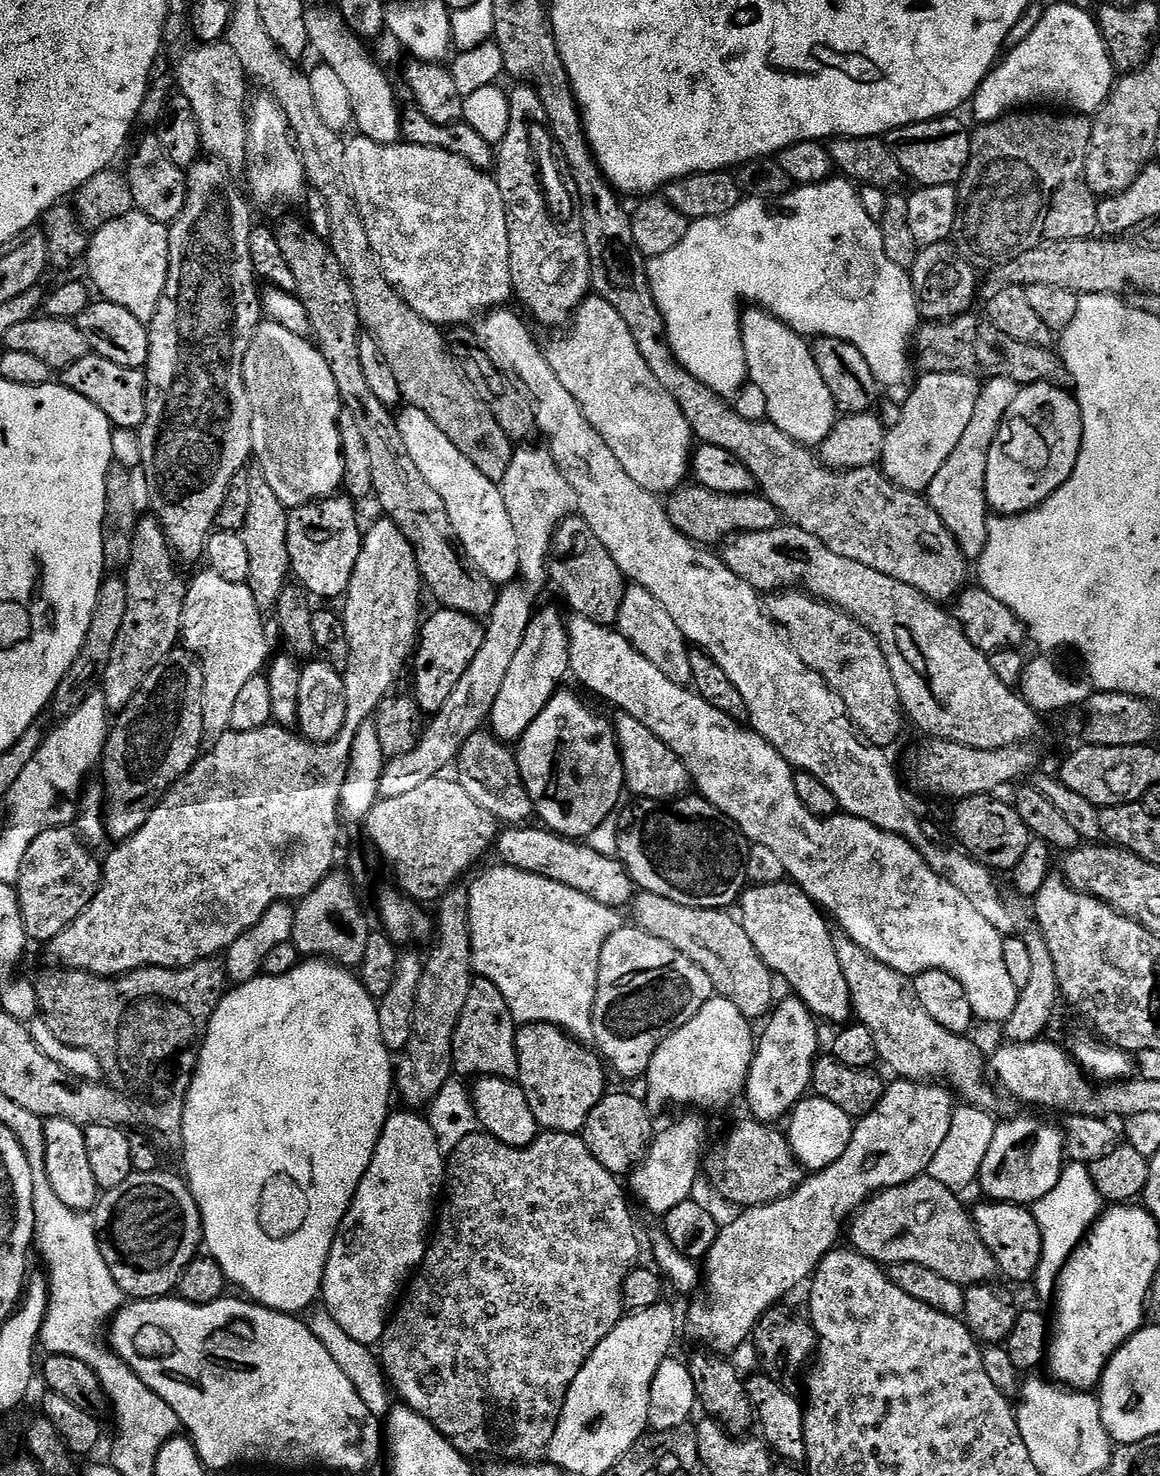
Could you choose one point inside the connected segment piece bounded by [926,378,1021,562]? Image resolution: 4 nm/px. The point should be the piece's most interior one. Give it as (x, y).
(957, 495)

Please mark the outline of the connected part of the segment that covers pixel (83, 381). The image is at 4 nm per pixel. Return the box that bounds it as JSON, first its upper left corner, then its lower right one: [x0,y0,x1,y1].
[62,352,147,430]

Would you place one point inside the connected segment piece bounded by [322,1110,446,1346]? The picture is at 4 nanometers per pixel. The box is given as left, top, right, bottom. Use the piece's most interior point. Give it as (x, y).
(382, 1240)

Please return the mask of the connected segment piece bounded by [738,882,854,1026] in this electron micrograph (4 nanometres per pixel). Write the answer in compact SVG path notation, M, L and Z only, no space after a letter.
M791 882L770 886L757 884L745 887L738 901L739 908L739 922L750 942L754 942L758 958L762 958L762 962L766 962L766 966L779 979L780 976L784 980L800 976L798 996L813 1016L821 1021L829 1020L835 1026L847 1025L854 1016L850 986L846 986L842 965L838 963L838 954L834 950L833 929L815 902Z

